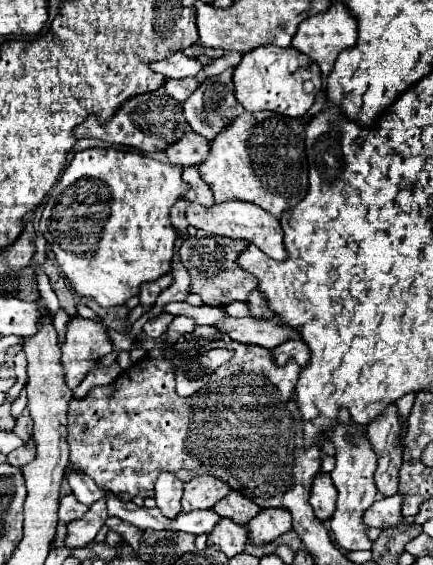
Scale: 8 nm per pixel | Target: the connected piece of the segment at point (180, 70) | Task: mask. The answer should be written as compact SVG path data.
M174 53L174 55L170 55L168 59L152 61L152 63L148 63L148 65L150 65L152 71L162 73L164 77L170 77L170 79L194 77L194 75L198 75L198 71L202 69L202 65L198 63L198 59L186 57L186 55L182 55L182 53Z

